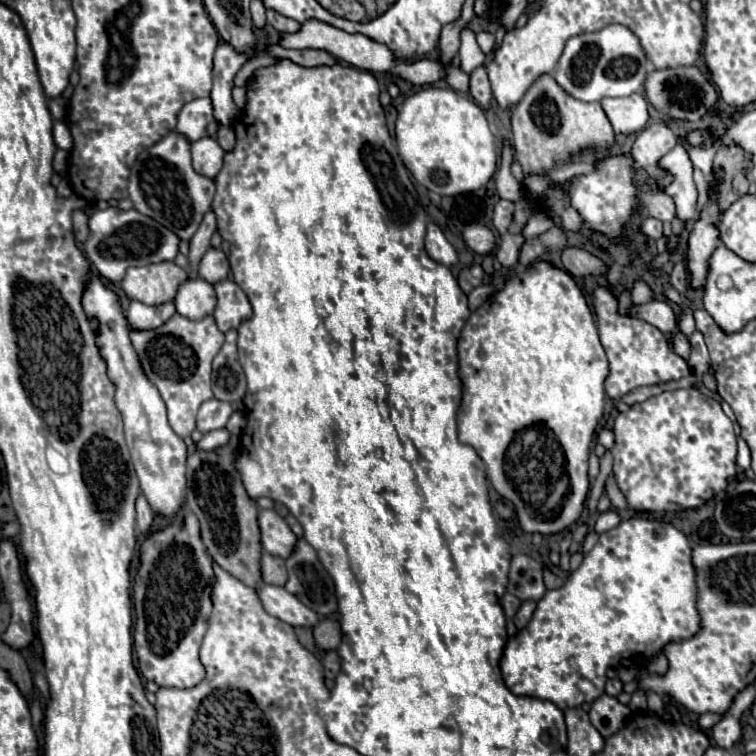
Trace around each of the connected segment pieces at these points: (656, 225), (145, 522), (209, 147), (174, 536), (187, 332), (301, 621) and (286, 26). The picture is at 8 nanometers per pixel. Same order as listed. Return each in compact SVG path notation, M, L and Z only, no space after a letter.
M647 217L641 225L641 231L645 237L649 239L659 239L663 235L663 221L659 219L653 219L653 217Z
M139 495L139 499L137 499L137 527L147 537L151 533L151 525L153 525L151 507L149 507L147 499L143 499L143 495Z
M203 137L191 143L191 155L195 171L207 177L215 177L223 167L225 151L219 147L219 143L213 137Z
M187 513L183 527L171 523L159 533L151 533L141 547L141 565L137 569L133 585L133 605L135 605L135 633L133 649L139 659L139 673L147 681L155 681L159 687L177 687L187 689L195 687L205 679L205 667L199 659L199 647L207 631L207 617L211 615L211 559L205 553L205 547L199 537L199 523L193 513Z
M175 313L167 323L157 329L129 329L133 349L139 357L139 363L147 375L147 379L159 389L167 413L169 425L179 437L187 437L195 429L195 415L203 401L213 397L211 391L211 361L219 353L225 337L217 329L215 319L211 315L191 321L179 313Z
M263 583L257 589L257 597L261 599L261 605L269 615L273 615L293 627L297 627L297 625L315 627L315 623L319 623L319 615L315 611L311 611L307 605L303 605L299 599L295 599L295 595L287 593L285 587Z
M267 11L267 23L279 33L297 33L301 25L295 19L287 19L275 11Z

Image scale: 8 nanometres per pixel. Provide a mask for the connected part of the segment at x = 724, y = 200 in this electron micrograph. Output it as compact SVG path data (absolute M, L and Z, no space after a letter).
M721 147L713 159L713 171L717 181L709 187L709 199L717 203L723 215L735 201L739 201L749 191L747 165L751 155L739 151L739 147Z

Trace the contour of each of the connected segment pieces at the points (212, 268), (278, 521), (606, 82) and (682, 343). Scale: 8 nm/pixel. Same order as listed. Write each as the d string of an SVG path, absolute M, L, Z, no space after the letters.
M209 247L199 263L199 275L209 283L217 283L229 275L229 261L221 249Z
M261 509L259 511L259 529L261 529L261 545L267 553L287 557L291 555L291 547L295 545L295 535L287 527L285 519L281 519L273 509Z
M607 25L601 31L581 33L567 41L559 57L555 79L575 99L601 101L603 97L625 97L639 93L649 69L651 63L639 43L639 37L625 25Z
M677 331L677 333L673 335L673 351L675 351L679 357L683 357L685 361L689 359L691 345L689 345L689 339L687 339L681 331Z

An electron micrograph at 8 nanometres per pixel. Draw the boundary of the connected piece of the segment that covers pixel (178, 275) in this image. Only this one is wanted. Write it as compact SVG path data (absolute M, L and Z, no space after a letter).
M163 261L145 267L129 267L121 281L129 299L137 299L145 305L161 305L175 299L177 285L187 279L187 271L173 261Z

